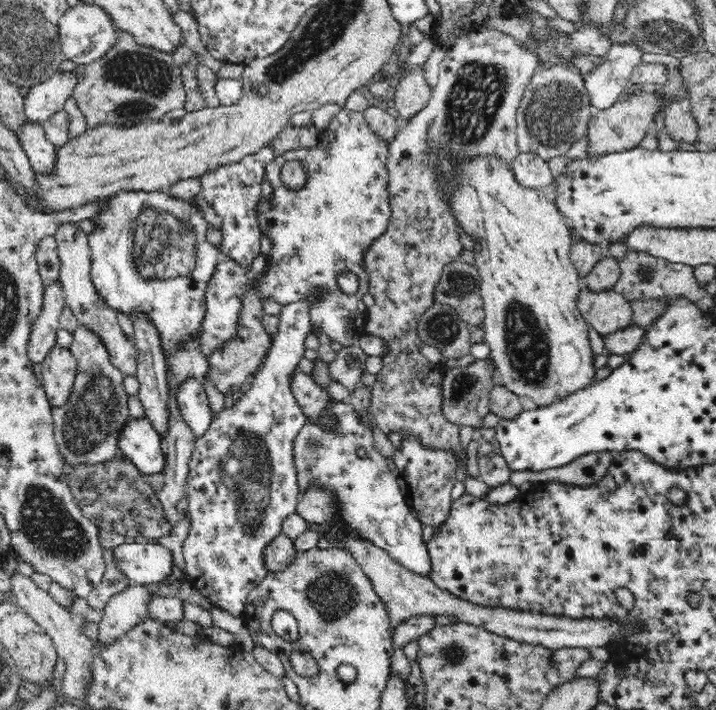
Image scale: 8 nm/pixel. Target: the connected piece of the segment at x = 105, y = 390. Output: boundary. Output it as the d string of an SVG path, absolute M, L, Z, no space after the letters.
M82 325L73 332L70 351L77 360L76 380L68 402L51 410L55 439L69 468L107 463L114 460L120 430L130 419L126 405L129 394L123 386L124 374L110 362L108 349L100 337Z

